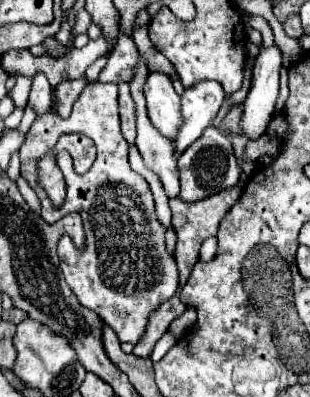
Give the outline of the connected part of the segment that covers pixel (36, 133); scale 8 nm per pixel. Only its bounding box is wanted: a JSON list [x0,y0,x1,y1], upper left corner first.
[20,84,178,344]

